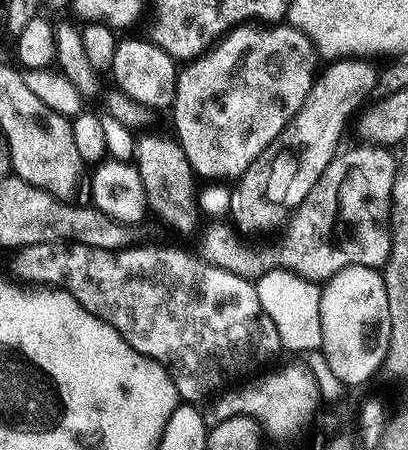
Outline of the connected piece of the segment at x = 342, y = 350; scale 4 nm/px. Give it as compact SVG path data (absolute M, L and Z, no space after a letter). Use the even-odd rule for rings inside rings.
M347 266L334 277L327 279L320 292L320 323L322 324L320 346L322 351L324 350L322 360L345 387L360 386L363 382L370 381L376 373L379 375L390 340L390 304L386 304L383 273L370 266Z

